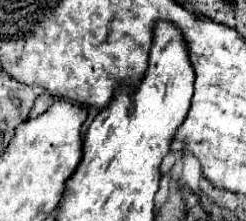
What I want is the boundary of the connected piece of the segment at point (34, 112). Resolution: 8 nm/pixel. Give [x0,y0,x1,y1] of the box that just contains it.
[30,94,54,118]

